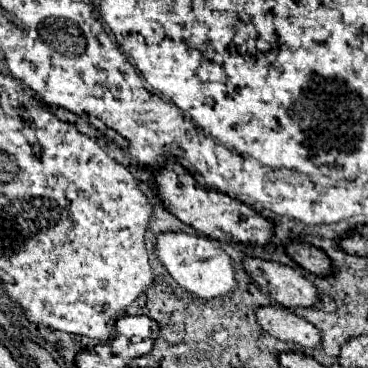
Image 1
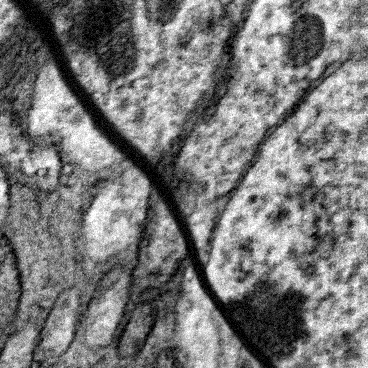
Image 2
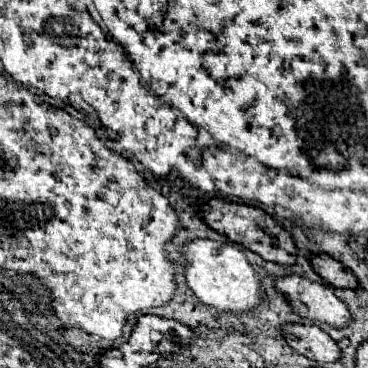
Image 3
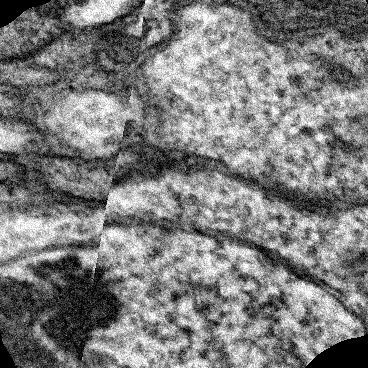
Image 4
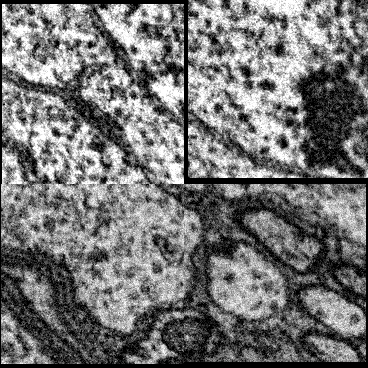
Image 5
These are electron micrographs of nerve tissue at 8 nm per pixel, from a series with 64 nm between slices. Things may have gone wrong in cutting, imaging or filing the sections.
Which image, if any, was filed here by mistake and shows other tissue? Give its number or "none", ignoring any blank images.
none

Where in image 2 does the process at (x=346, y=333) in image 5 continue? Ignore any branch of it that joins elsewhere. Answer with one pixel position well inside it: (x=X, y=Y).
(x=103, y=317)

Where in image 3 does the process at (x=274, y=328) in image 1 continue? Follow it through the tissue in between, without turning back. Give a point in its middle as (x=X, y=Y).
(x=309, y=340)

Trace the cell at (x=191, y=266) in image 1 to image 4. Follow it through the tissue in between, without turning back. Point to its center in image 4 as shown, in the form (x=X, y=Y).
(x=100, y=123)

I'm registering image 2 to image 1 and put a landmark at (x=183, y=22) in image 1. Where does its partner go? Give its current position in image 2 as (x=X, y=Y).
(x=336, y=159)

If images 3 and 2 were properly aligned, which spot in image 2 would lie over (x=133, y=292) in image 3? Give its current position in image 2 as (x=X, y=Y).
(x=84, y=142)

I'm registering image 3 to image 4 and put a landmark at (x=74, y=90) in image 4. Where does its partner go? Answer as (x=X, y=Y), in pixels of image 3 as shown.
(x=241, y=322)

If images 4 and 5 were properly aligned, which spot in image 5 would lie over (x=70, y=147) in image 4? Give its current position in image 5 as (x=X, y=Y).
(x=266, y=264)

